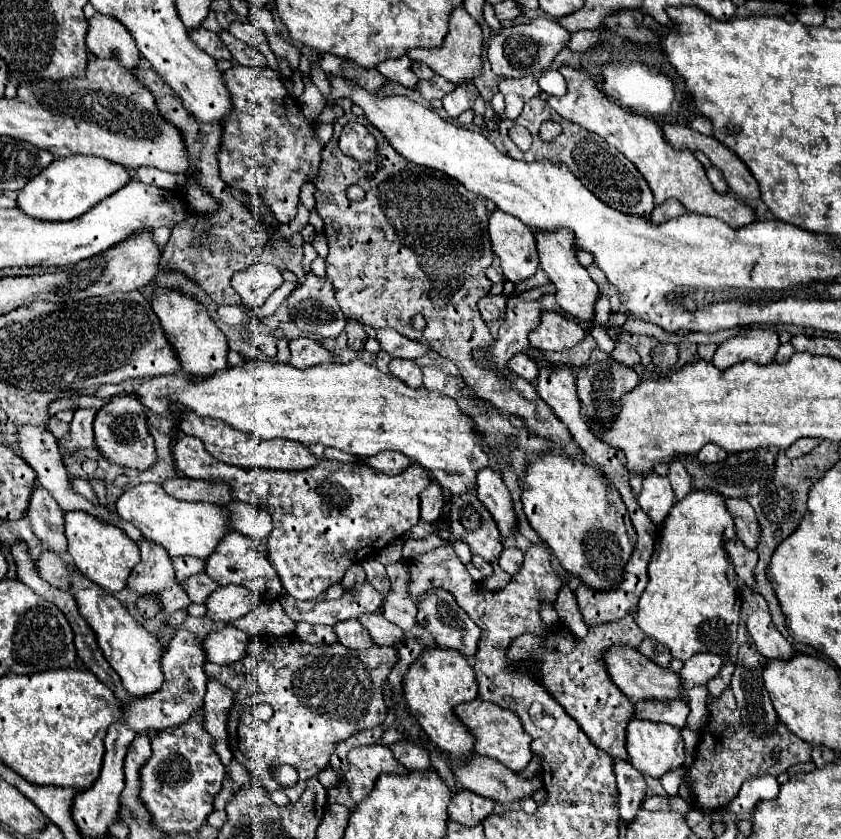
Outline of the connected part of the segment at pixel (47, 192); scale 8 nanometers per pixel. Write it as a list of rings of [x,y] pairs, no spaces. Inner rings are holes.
[[[77,155],[55,159],[51,167],[41,171],[35,179],[31,179],[17,195],[19,209],[29,217],[45,219],[45,221],[69,221],[85,211],[89,211],[101,199],[113,195],[123,185],[131,181],[131,173],[127,167],[119,163],[109,163],[109,159],[97,159],[95,155]]]

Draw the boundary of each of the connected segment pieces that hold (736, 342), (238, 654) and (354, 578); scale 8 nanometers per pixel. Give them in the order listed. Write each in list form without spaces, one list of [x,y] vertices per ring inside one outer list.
[[[753,329],[743,331],[737,337],[723,341],[713,357],[713,365],[717,369],[727,369],[731,365],[743,361],[755,361],[759,365],[767,365],[775,359],[779,349],[779,335],[769,329]]]
[[[225,627],[221,631],[211,631],[203,641],[207,661],[229,665],[247,655],[247,633],[235,627]]]
[[[359,563],[351,565],[351,567],[349,567],[349,571],[345,573],[343,581],[341,581],[343,589],[349,589],[349,587],[353,587],[355,583],[367,583],[367,575],[365,575],[365,571],[363,571],[363,567],[361,567]]]

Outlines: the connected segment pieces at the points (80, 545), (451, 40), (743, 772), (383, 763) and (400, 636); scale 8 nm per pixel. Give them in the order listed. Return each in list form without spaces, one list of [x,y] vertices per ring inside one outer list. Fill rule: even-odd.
[[[85,511],[65,513],[65,535],[69,541],[67,553],[73,559],[73,565],[93,583],[97,583],[107,593],[115,593],[127,587],[127,577],[131,569],[139,563],[139,547],[129,539],[121,529],[111,523],[105,523]]]
[[[455,7],[453,15],[449,17],[449,31],[441,43],[441,47],[431,47],[431,49],[409,49],[409,57],[413,61],[421,61],[429,65],[437,75],[443,75],[451,83],[461,83],[467,79],[477,79],[479,69],[481,69],[481,45],[483,45],[483,35],[481,27],[477,21],[465,11],[465,7]]]
[[[729,687],[717,699],[709,695],[707,709],[709,709],[709,721],[703,727],[703,731],[699,731],[699,743],[695,747],[693,763],[687,769],[687,779],[693,791],[693,807],[697,811],[715,813],[717,807],[725,807],[725,803],[737,797],[737,791],[741,789],[743,781],[755,775],[777,777],[785,773],[791,765],[811,761],[811,745],[801,741],[797,735],[793,735],[785,727],[785,723],[777,721],[777,727],[765,735],[757,735],[755,731],[745,727],[741,713],[737,711],[733,691],[729,691]],[[773,747],[779,747],[781,751],[779,761],[771,759]]]
[[[365,745],[355,747],[347,753],[349,769],[345,773],[345,783],[349,787],[349,795],[353,801],[363,801],[381,773],[397,773],[405,775],[407,769],[393,757],[389,747],[383,745]]]
[[[381,611],[377,613],[369,613],[369,615],[361,615],[359,621],[363,623],[363,627],[369,629],[373,641],[377,645],[391,645],[395,647],[397,643],[401,643],[405,639],[405,633],[401,627],[397,627],[395,623],[389,623]]]

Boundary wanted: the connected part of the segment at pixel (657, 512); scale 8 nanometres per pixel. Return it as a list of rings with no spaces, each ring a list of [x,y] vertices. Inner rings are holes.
[[[649,473],[643,479],[643,491],[639,495],[641,509],[649,515],[649,519],[655,525],[661,525],[667,519],[673,503],[675,503],[675,493],[671,491],[669,479]]]

